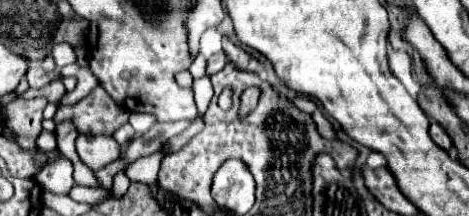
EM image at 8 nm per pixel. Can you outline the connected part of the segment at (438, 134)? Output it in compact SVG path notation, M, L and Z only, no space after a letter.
M432 123L432 125L430 125L430 137L432 137L432 141L434 141L438 147L442 147L444 151L448 151L448 149L452 147L450 137L446 135L446 131L444 131L438 123Z

